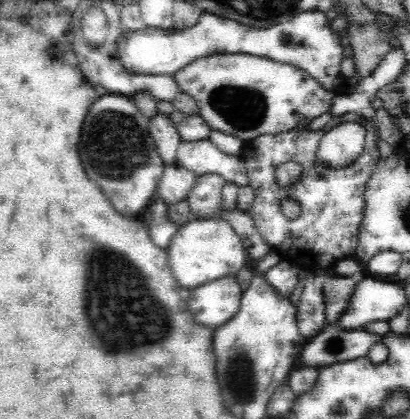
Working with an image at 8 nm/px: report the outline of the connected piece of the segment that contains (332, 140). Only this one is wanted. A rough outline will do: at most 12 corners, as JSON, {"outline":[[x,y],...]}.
{"outline":[[341,123],[321,137],[317,161],[346,167],[360,161],[365,127]]}

